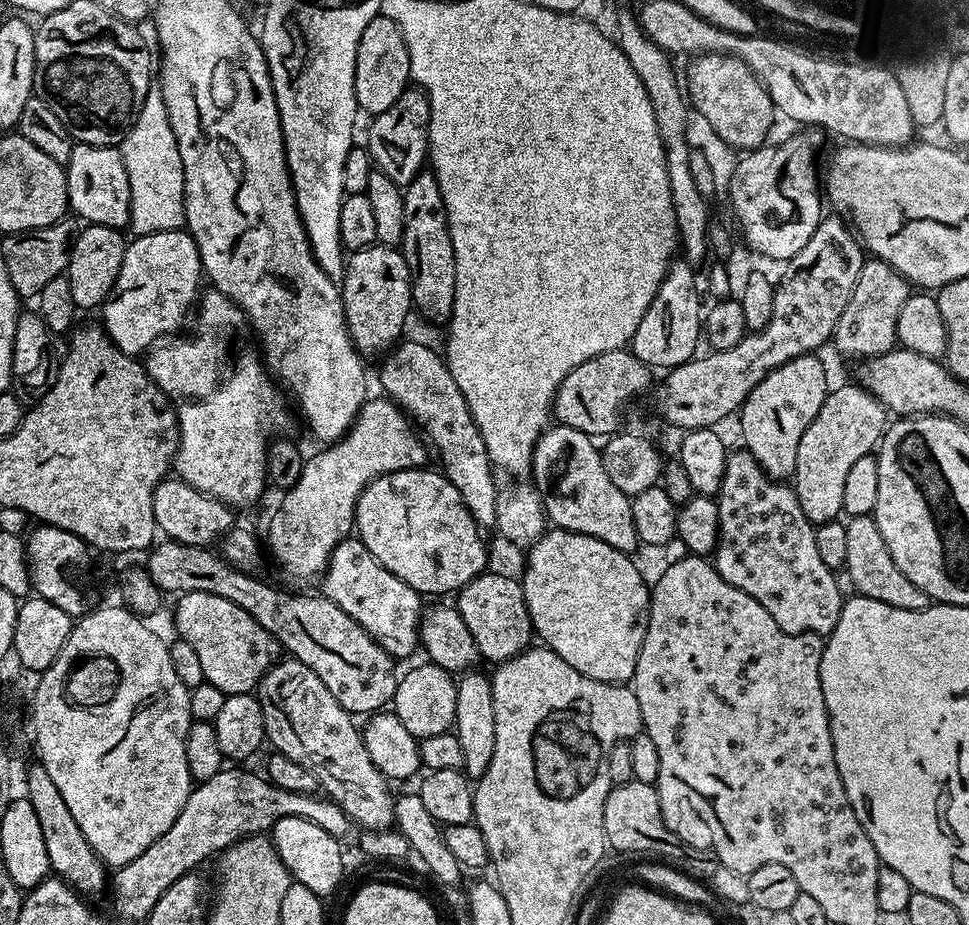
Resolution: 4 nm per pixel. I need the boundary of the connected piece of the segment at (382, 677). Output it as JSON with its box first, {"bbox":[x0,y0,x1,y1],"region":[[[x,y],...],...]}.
{"bbox":[146,538,398,714],"region":[[[164,538],[147,553],[149,556],[148,564],[146,563],[146,573],[161,593],[205,592],[206,594],[218,594],[218,598],[226,598],[230,602],[242,606],[242,610],[246,610],[246,614],[250,614],[250,618],[254,618],[254,622],[258,622],[258,626],[265,628],[279,642],[281,649],[291,659],[302,662],[302,666],[310,666],[310,670],[314,674],[318,674],[318,678],[322,678],[326,690],[330,690],[330,694],[334,694],[334,698],[338,698],[338,702],[346,711],[353,714],[359,714],[359,712],[371,714],[391,705],[398,679],[397,661],[382,645],[374,642],[371,634],[362,630],[362,626],[358,626],[358,622],[354,622],[354,618],[350,618],[350,614],[346,614],[346,610],[342,610],[334,602],[330,602],[330,598],[326,598],[322,594],[295,596],[294,593],[283,592],[282,589],[275,588],[272,584],[263,584],[258,578],[259,575],[238,570],[217,551],[216,553],[212,551],[214,550],[211,547],[199,548]]]}

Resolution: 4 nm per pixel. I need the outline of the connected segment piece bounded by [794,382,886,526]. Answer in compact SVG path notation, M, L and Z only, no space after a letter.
M851 383L829 391L822 410L818 410L818 418L806 426L806 434L802 434L802 442L798 442L794 487L802 514L806 514L814 526L837 519L843 513L842 494L854 462L869 455L886 431L884 405L859 383Z

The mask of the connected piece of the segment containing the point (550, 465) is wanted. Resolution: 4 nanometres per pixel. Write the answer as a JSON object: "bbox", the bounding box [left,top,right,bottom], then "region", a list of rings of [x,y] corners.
{"bbox":[531,424,638,553],"region":[[[565,424],[549,426],[544,429],[532,455],[531,483],[540,493],[545,517],[555,527],[598,538],[619,552],[635,553],[638,541],[632,501],[610,482],[610,474],[606,474],[600,454],[597,441],[582,430],[574,430]]]}

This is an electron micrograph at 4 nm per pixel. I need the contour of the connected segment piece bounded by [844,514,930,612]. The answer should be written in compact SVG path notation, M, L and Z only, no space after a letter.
M875 515L854 516L847 521L844 567L850 570L859 595L874 598L878 602L886 602L886 606L894 606L898 610L917 612L929 607L928 595L922 590L918 590L918 586L914 586L914 582L910 582L910 578L906 578L906 574L902 574L902 570L898 570L898 566L886 546L886 538L882 538L882 530L878 530Z

